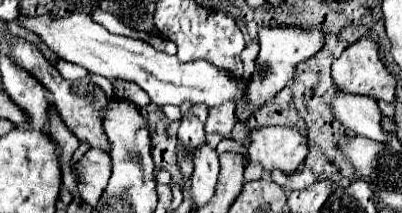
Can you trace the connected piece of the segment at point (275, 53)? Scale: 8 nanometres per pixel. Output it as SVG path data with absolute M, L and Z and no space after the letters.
M263 27L259 31L259 59L255 65L255 73L249 79L247 87L247 107L239 115L239 119L247 119L255 109L259 109L263 103L271 101L291 79L299 63L313 57L323 47L323 33L321 31L303 31L295 27Z

